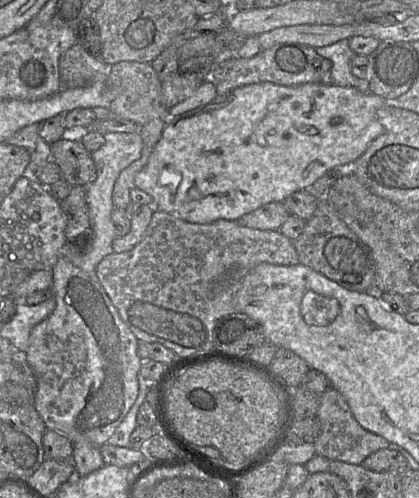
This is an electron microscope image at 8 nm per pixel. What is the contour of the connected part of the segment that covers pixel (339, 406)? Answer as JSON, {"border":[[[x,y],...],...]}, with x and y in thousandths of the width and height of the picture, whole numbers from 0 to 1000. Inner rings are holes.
{"border":[[[792,777],[766,791],[754,833],[764,843],[764,871],[749,888],[754,912],[778,918],[788,926],[864,932],[885,910],[928,896],[931,888],[916,878],[869,861],[854,849],[823,799]]]}

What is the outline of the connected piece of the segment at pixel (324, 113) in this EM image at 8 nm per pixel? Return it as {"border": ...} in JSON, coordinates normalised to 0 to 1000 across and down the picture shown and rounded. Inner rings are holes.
{"border":[[[642,165],[587,171],[537,193],[518,195],[499,209],[413,233],[356,313],[348,333],[325,351],[322,378],[344,384],[365,398],[370,422],[396,426],[446,446],[496,450],[523,440],[566,442],[642,406],[678,406],[697,388],[740,380],[742,371],[790,337],[845,329],[881,289],[912,269],[914,253],[900,237],[900,223],[924,209],[931,207],[921,199],[881,183],[866,185],[845,175],[814,175],[783,165],[735,167],[704,175],[666,173]]]}

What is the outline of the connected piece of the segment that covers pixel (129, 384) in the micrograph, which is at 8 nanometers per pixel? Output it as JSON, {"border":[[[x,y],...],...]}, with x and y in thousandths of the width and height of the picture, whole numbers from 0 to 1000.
{"border":[[[150,516],[122,540],[131,618],[72,669],[62,723],[86,759],[81,817],[112,861],[148,869],[177,888],[217,888],[239,898],[258,888],[320,811],[334,783],[332,683],[296,649],[229,552],[210,552]]]}

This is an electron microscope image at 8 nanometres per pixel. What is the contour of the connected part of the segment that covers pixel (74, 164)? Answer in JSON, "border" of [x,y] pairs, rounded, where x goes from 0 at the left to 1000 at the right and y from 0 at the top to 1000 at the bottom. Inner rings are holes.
{"border":[[[191,281],[143,283],[119,291],[122,321],[143,337],[148,361],[172,376],[210,376],[229,359],[229,337],[224,323]]]}

